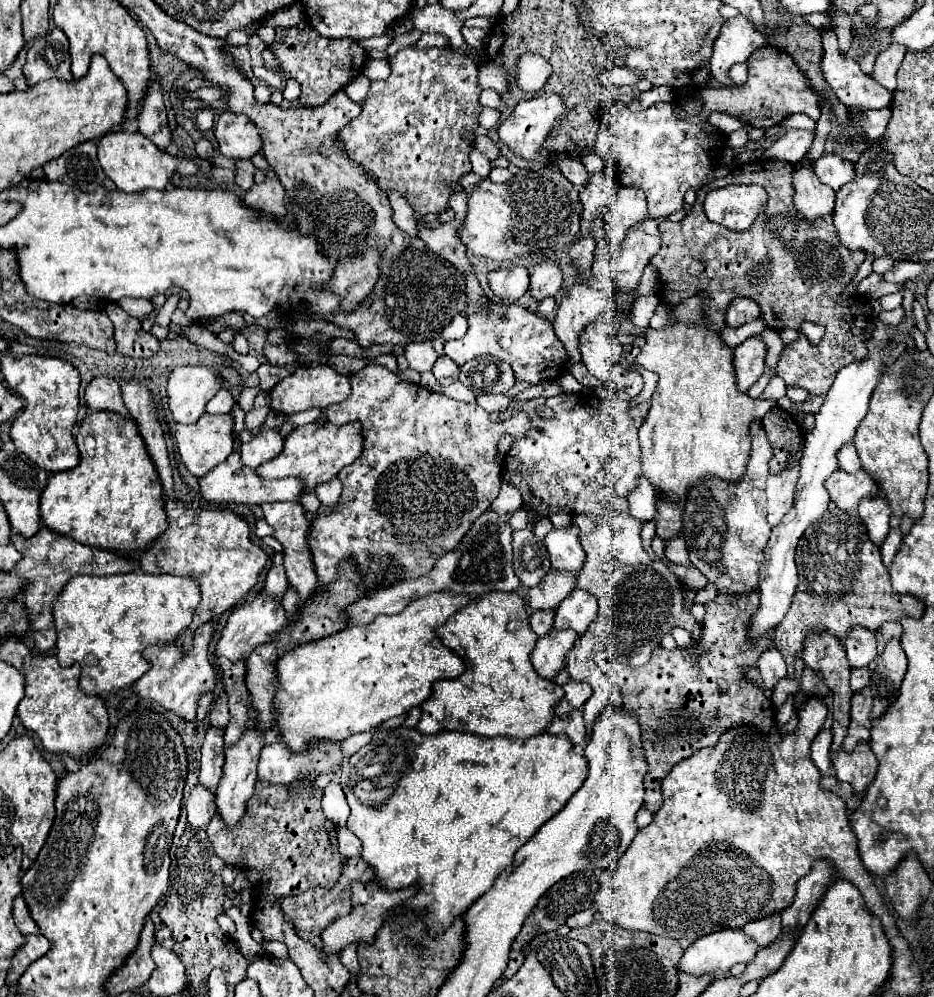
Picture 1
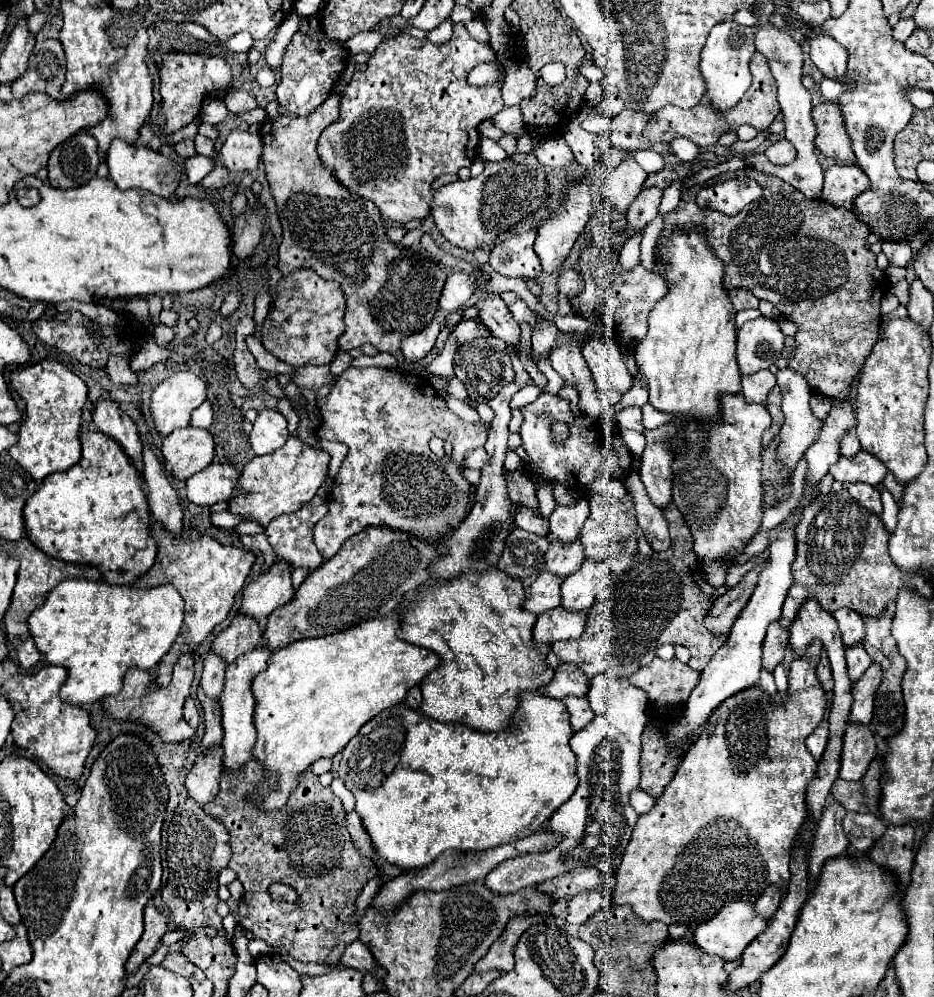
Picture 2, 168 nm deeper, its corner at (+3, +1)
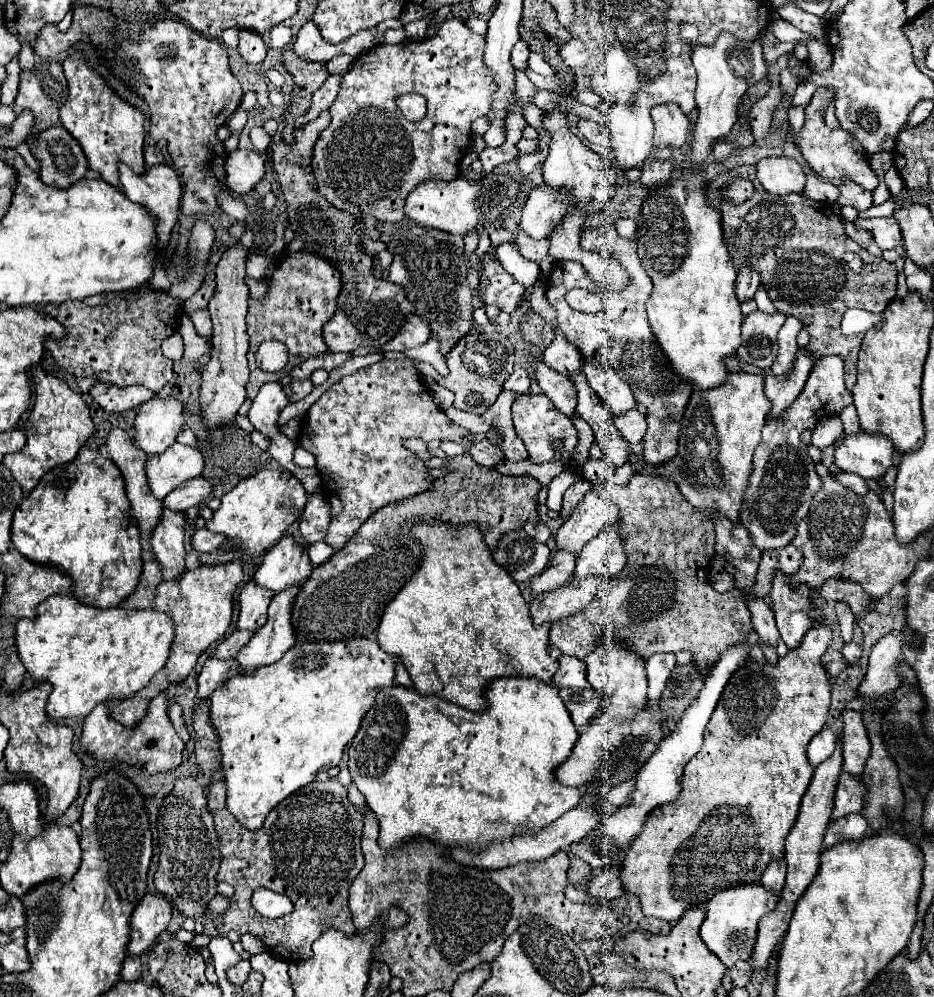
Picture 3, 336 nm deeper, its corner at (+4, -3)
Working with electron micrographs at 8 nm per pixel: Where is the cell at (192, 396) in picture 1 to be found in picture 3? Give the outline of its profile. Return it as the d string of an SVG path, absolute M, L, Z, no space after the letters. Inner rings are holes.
M176 395L154 397L142 403L136 415L134 427L138 429L138 435L134 441L148 455L156 455L176 441L184 425L184 403Z

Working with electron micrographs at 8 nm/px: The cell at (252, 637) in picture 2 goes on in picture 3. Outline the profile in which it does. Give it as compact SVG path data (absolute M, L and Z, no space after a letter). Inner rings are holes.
M250 581L240 593L240 615L238 615L238 631L256 631L266 623L268 605L274 593L266 593L266 589L258 589L254 581Z

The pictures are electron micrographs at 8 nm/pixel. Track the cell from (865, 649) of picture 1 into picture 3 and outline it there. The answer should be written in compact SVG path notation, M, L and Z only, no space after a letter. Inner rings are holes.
M838 603L836 605L836 615L838 615L838 623L840 623L840 631L842 631L842 639L846 643L852 641L854 635L854 625L856 625L856 617L852 613L852 609L846 603Z

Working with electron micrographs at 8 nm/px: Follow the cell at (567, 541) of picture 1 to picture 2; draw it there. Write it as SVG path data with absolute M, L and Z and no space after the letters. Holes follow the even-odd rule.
M581 497L567 507L557 507L549 515L549 529L553 535L557 535L561 543L571 543L579 537L587 517L589 517L589 501Z

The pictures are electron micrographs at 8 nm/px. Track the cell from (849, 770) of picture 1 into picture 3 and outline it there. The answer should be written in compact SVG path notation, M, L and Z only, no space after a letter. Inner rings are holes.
M844 711L844 729L842 729L842 769L852 777L862 775L866 759L870 757L870 739L862 723L860 711Z

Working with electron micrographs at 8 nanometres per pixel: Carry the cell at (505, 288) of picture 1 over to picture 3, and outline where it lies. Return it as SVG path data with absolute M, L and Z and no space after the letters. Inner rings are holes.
M542 185L534 187L522 209L520 229L532 239L548 237L558 217L562 217L562 205L566 205L566 201L568 197L556 189L546 189Z

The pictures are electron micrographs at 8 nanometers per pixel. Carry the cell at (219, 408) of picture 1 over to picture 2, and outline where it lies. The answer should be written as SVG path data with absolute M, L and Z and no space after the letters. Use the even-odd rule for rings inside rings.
M203 401L193 413L191 413L191 425L199 427L199 429L209 429L213 421L213 409L209 401Z

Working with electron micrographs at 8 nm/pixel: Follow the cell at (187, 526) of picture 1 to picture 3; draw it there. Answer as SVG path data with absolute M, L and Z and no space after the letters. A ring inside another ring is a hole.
M146 551L142 555L142 561L144 561L144 571L142 571L140 583L136 591L122 601L122 607L130 607L130 609L154 607L158 611L172 613L172 619L176 623L176 637L166 665L152 677L152 681L142 691L138 691L132 699L130 697L122 699L112 707L112 717L126 727L136 725L144 717L148 703L158 693L166 691L172 683L186 679L188 673L194 669L200 653L206 651L208 645L212 645L214 641L222 639L222 635L226 633L232 621L232 595L244 577L242 561L230 561L220 565L198 565L196 569L186 569L180 575L180 579L164 581L162 565L152 551Z

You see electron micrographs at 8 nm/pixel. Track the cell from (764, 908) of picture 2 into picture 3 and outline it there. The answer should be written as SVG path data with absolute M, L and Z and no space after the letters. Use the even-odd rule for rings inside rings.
M784 859L782 861L776 861L776 863L770 863L770 867L764 871L764 877L762 877L762 887L768 889L770 893L774 895L780 895L782 889L784 889L784 877L786 877L786 863Z

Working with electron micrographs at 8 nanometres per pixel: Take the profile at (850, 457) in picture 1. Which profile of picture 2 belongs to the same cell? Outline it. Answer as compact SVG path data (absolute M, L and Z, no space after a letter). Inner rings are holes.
M851 429L851 433L847 433L847 437L843 437L843 441L841 441L841 453L843 453L845 457L851 457L851 455L855 455L859 449L861 449L859 439L857 439L857 435L855 435L855 429Z

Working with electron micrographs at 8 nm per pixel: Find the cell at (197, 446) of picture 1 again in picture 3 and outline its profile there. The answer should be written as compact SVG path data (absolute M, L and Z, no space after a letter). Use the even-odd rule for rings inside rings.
M174 443L160 455L148 457L146 473L150 481L150 489L156 499L164 499L184 481L190 481L202 475L204 469L204 455L198 447L186 447Z

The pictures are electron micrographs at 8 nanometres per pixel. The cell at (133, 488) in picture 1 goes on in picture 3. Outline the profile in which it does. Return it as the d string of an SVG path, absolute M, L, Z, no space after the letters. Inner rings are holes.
M84 445L72 463L50 469L36 489L18 505L12 519L12 545L32 561L52 565L74 579L72 595L88 605L116 607L138 585L142 573L140 529L130 513L126 483L116 465L98 449Z

